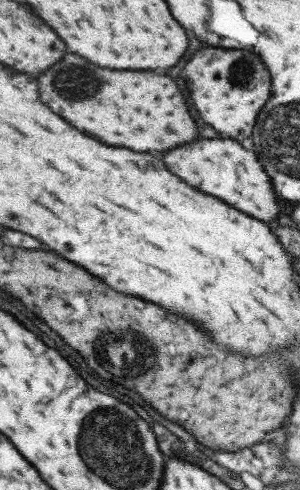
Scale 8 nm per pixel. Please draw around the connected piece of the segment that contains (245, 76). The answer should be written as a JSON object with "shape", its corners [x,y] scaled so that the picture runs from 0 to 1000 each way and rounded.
{"shape":[[[673,98],[660,102],[640,122],[613,139],[613,155],[627,159],[627,178],[637,184],[640,208],[660,220],[673,243],[713,261],[723,269],[750,271],[780,286],[813,286],[833,278],[847,241],[867,233],[860,224],[880,218],[900,200],[900,159],[887,155],[880,131],[860,122],[860,114],[820,106],[820,102],[743,100],[743,98]]]}

